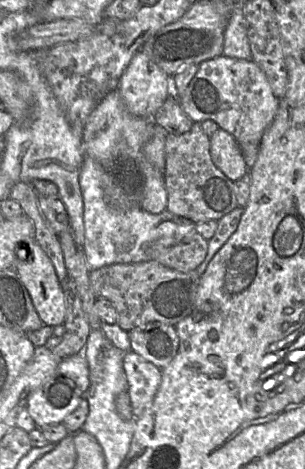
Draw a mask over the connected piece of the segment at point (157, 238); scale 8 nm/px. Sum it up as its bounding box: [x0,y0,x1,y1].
[79,156,196,272]

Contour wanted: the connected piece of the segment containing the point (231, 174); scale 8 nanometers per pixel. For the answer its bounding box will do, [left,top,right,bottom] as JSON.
[209,128,249,181]

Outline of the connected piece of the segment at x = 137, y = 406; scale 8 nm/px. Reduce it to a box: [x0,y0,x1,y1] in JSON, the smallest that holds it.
[123,350,161,418]

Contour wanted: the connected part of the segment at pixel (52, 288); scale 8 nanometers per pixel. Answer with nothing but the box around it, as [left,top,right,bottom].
[14,240,66,327]

